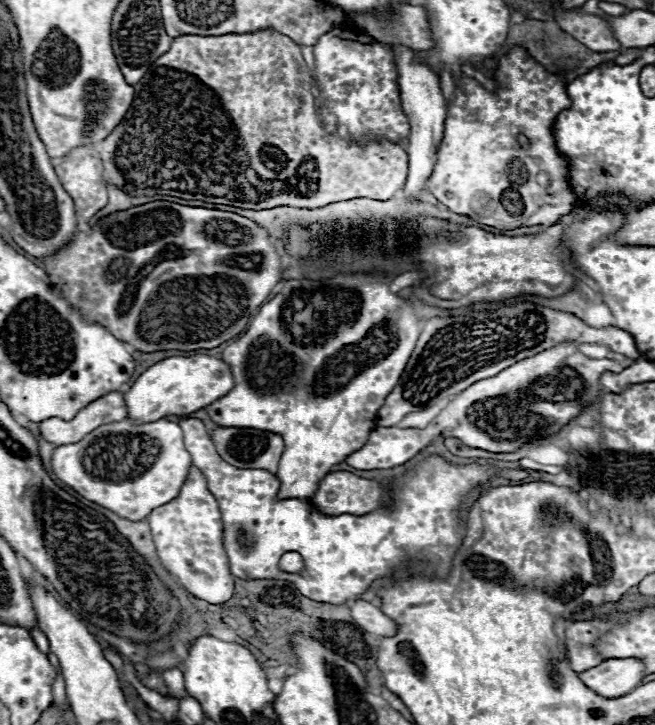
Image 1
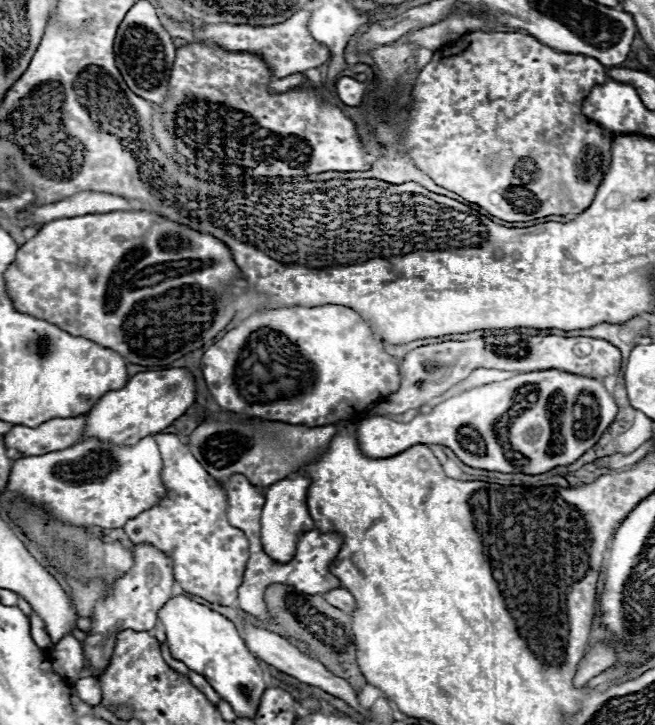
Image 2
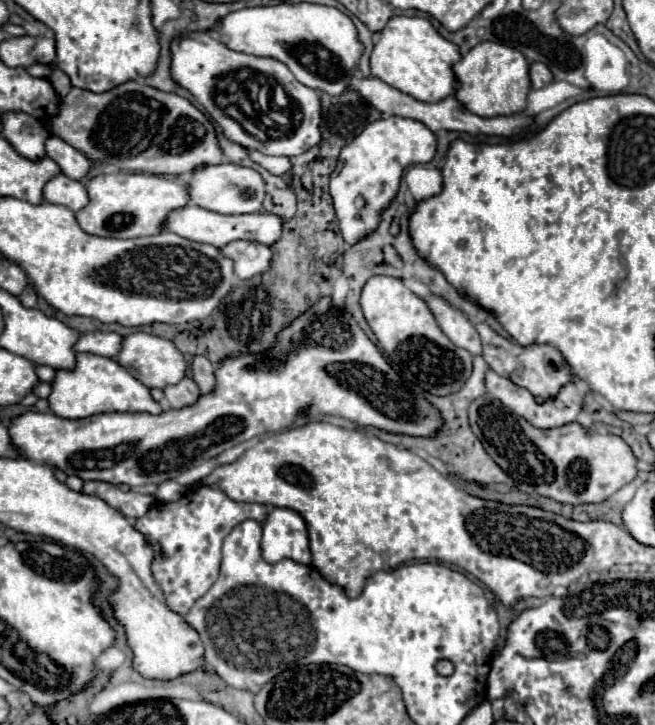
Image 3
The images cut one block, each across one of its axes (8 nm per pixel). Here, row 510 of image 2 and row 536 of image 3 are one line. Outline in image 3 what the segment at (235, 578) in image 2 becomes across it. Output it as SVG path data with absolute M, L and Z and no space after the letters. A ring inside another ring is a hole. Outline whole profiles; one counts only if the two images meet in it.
M200 486L184 494L178 502L154 504L146 516L138 518L134 528L150 544L160 546L160 558L152 562L152 574L162 590L162 598L166 598L166 606L186 616L190 606L216 582L220 574L222 542L230 530L244 520L256 520L262 524L266 514L268 506L264 504L236 502L218 488Z

